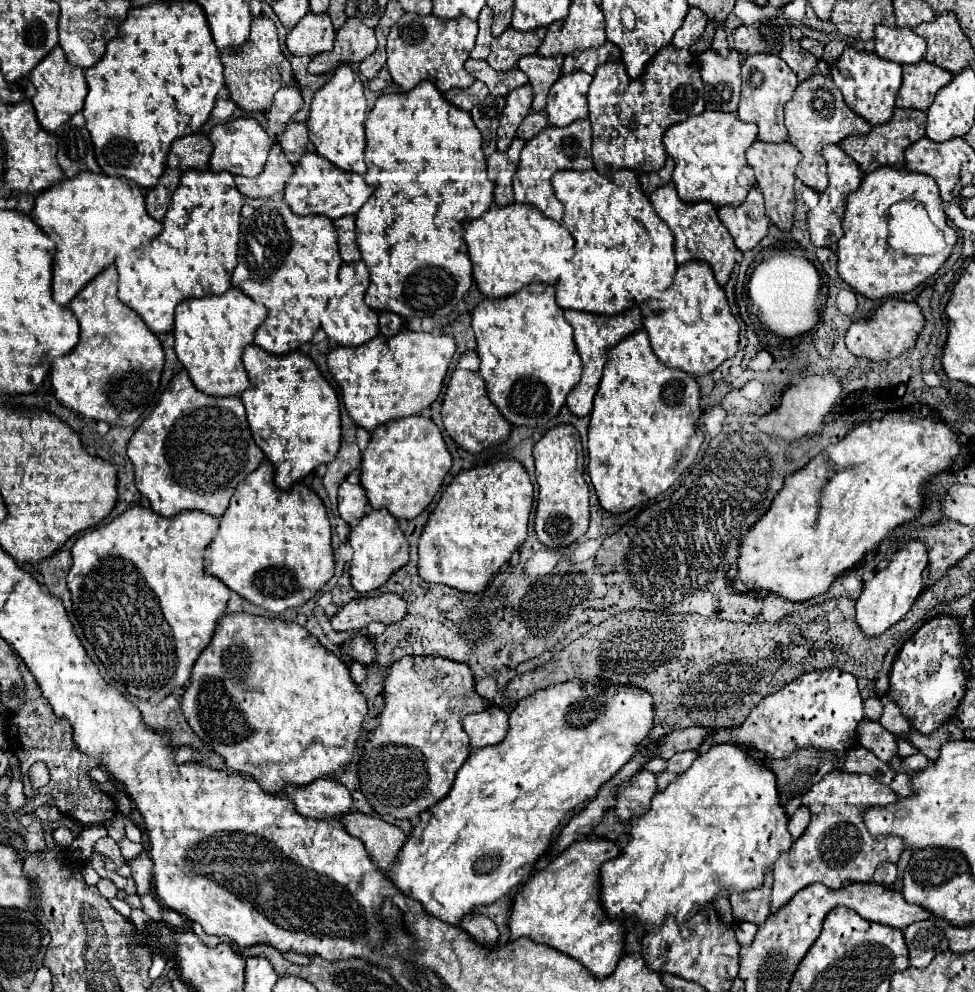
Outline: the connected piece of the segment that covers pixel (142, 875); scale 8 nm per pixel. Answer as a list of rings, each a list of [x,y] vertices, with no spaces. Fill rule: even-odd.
[[[142,852],[142,854],[134,856],[126,864],[132,870],[132,878],[138,886],[138,894],[148,892],[150,890],[150,876],[152,876],[152,858],[148,856],[148,852]]]

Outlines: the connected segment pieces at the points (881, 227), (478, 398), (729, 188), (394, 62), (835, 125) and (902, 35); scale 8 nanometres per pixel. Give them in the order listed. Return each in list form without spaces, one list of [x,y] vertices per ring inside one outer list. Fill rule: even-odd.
[[[880,166],[874,172],[866,174],[866,178],[862,178],[860,188],[848,196],[842,228],[844,228],[844,236],[838,240],[838,250],[836,250],[838,274],[856,292],[872,300],[914,290],[944,264],[944,260],[950,256],[952,246],[956,244],[956,232],[946,224],[946,214],[942,208],[942,198],[936,182],[926,174],[918,174],[894,166]],[[900,200],[924,204],[930,220],[946,236],[946,248],[942,252],[932,256],[908,256],[904,252],[894,250],[888,244],[888,234],[890,234],[888,208]]]
[[[468,350],[468,352],[460,354],[460,360],[452,372],[452,378],[448,382],[448,388],[446,388],[446,394],[442,400],[442,420],[444,420],[446,432],[460,448],[464,448],[472,454],[482,452],[484,448],[506,440],[510,434],[510,428],[512,428],[510,422],[490,402],[484,380],[478,374],[478,366],[480,366],[480,358],[476,352]]]
[[[704,110],[698,116],[690,116],[684,122],[672,124],[664,132],[664,146],[676,162],[672,182],[678,196],[684,202],[706,200],[716,208],[742,204],[748,188],[756,184],[752,168],[744,158],[744,152],[756,140],[756,134],[756,124],[742,122],[736,114],[714,110]]]
[[[406,12],[388,34],[388,70],[392,80],[402,90],[412,90],[418,82],[430,80],[440,92],[450,88],[468,88],[474,78],[466,72],[464,62],[468,60],[478,34],[478,22],[466,16],[456,20],[438,18],[434,14],[420,16]]]
[[[820,72],[812,74],[804,82],[800,82],[794,90],[794,96],[790,104],[784,106],[784,120],[786,120],[786,130],[790,136],[790,142],[802,152],[802,160],[796,166],[796,176],[816,192],[822,192],[828,188],[828,178],[826,178],[826,162],[822,156],[822,146],[840,142],[850,134],[866,134],[870,130],[870,124],[852,112],[844,98],[842,92],[836,88],[830,76],[824,76]]]
[[[878,26],[874,36],[876,48],[874,52],[884,58],[898,64],[916,64],[924,58],[926,52],[926,40],[922,36],[914,34],[910,28],[890,28],[890,26]]]

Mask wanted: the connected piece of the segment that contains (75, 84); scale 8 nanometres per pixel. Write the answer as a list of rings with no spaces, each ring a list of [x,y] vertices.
[[[56,46],[30,74],[30,82],[36,86],[36,96],[32,98],[38,122],[44,130],[54,132],[58,126],[62,126],[66,120],[70,120],[70,116],[78,110],[82,110],[84,98],[86,98],[86,80],[84,80],[84,70],[80,66],[72,66],[66,56],[64,50],[60,46]]]

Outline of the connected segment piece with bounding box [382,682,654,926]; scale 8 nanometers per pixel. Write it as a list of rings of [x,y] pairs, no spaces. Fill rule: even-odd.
[[[566,682],[534,692],[510,712],[510,726],[500,744],[470,752],[456,772],[448,796],[420,814],[418,826],[406,838],[392,866],[382,874],[416,898],[428,914],[460,926],[464,916],[500,900],[524,876],[530,876],[536,862],[550,850],[552,840],[558,838],[560,828],[586,808],[598,788],[634,756],[634,746],[648,736],[652,726],[652,700],[642,688],[628,684],[594,688],[582,682]]]

